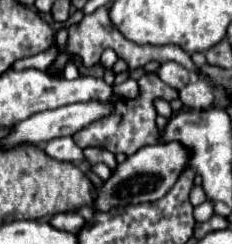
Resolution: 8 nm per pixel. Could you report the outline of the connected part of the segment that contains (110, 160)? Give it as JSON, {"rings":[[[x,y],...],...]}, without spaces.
{"rings":[[[87,147],[85,149],[85,158],[91,165],[97,163],[107,163],[107,166],[112,170],[116,169],[118,163],[116,161],[115,155],[109,153],[107,149],[95,149],[95,147]]]}

